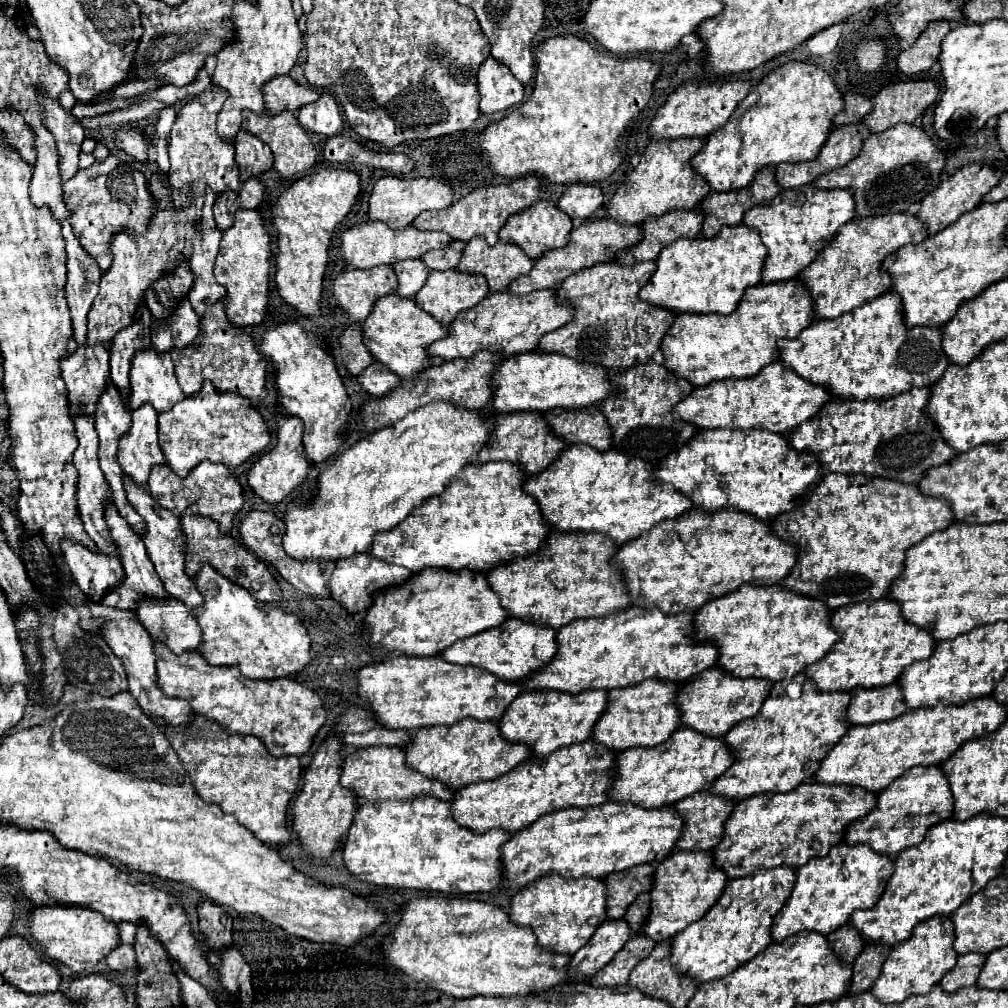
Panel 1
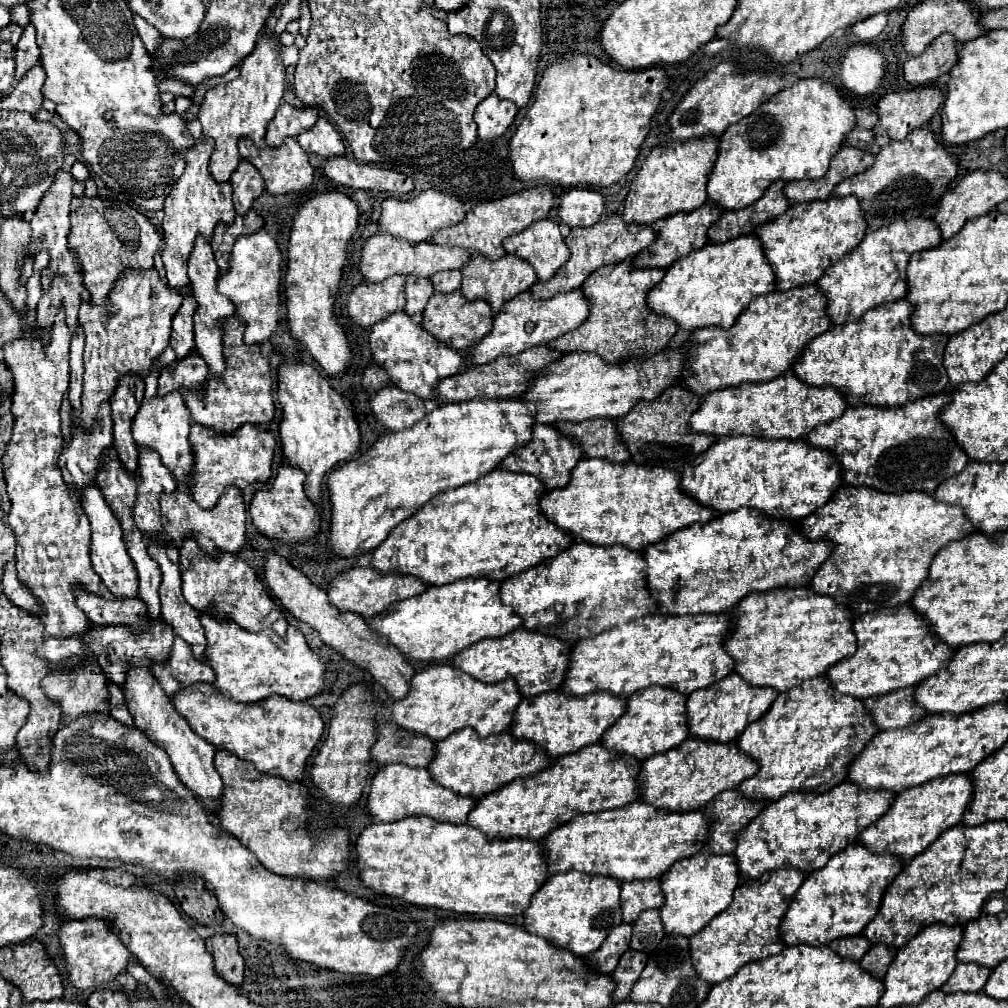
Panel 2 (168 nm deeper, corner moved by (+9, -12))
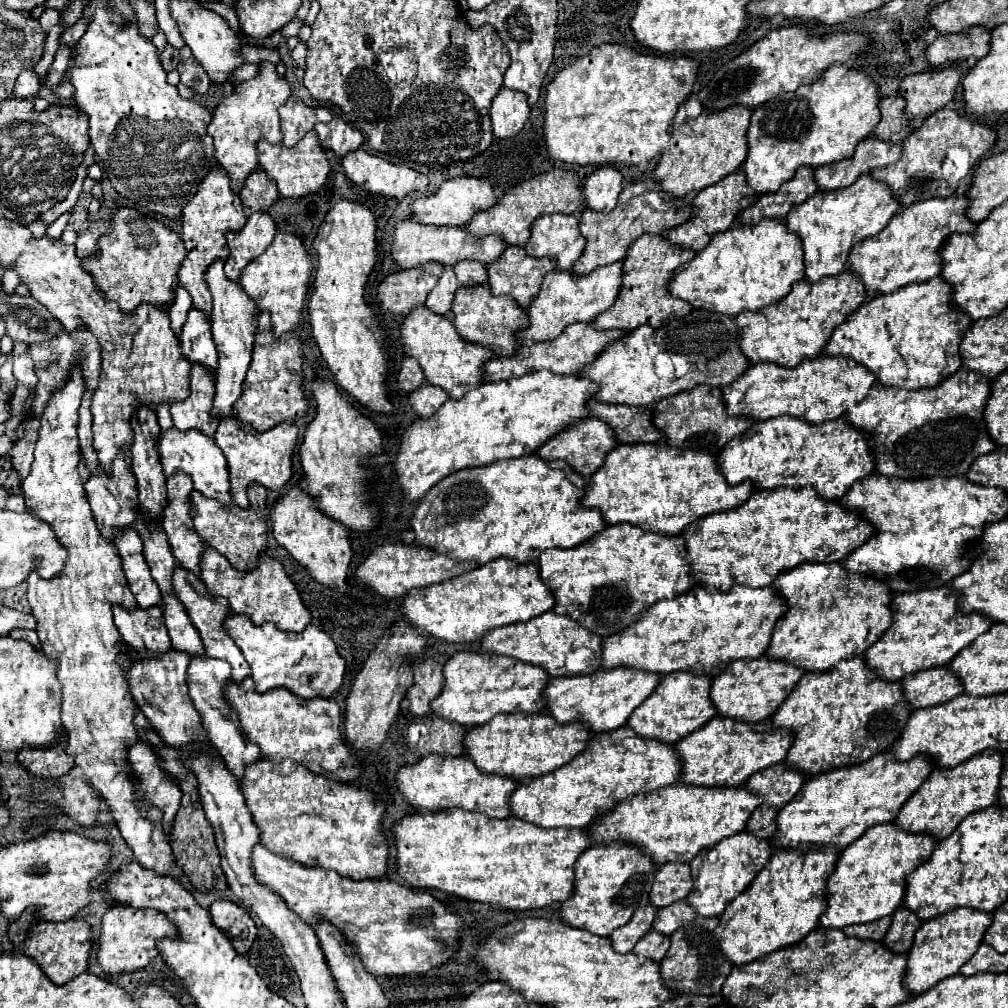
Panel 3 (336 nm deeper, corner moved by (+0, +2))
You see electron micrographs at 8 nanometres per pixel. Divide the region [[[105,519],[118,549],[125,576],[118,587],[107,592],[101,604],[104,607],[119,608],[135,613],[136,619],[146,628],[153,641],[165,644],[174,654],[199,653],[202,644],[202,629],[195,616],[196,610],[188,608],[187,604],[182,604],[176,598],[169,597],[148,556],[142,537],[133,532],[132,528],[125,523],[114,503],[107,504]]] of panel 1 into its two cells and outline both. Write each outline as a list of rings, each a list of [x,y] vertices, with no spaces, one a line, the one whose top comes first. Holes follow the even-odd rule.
[[[114,503],[107,504],[105,519],[109,526],[114,544],[116,544],[118,549],[119,559],[122,563],[122,567],[124,567],[125,576],[123,582],[118,584],[118,587],[112,588],[110,592],[107,592],[106,596],[102,598],[101,604],[104,607],[119,608],[124,611],[132,611],[132,613],[135,613],[138,609],[140,600],[163,600],[165,597],[169,597],[169,594],[167,594],[163,583],[156,573],[150,556],[148,556],[142,537],[138,536],[136,532],[133,532],[132,528],[125,523],[124,518],[117,512]]]
[[[165,597],[163,600],[140,600],[135,615],[138,622],[146,628],[153,641],[165,644],[171,652],[181,655],[186,652],[199,653],[200,651],[202,629],[198,625],[195,613],[196,610],[188,608],[187,604],[182,604],[176,598]]]

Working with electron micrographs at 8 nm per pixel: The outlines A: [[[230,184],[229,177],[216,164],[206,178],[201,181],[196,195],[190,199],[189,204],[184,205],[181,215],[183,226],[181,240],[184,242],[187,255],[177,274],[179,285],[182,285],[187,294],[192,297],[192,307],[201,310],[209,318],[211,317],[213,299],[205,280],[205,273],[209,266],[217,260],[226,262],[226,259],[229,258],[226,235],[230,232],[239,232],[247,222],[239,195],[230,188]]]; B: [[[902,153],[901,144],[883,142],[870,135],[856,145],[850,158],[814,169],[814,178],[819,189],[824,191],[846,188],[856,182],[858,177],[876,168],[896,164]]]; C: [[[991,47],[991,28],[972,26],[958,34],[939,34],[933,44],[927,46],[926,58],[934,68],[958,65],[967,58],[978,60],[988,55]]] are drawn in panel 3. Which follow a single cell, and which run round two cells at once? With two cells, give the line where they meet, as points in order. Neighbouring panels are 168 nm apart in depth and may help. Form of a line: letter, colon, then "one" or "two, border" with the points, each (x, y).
A: one
B: one
C: one

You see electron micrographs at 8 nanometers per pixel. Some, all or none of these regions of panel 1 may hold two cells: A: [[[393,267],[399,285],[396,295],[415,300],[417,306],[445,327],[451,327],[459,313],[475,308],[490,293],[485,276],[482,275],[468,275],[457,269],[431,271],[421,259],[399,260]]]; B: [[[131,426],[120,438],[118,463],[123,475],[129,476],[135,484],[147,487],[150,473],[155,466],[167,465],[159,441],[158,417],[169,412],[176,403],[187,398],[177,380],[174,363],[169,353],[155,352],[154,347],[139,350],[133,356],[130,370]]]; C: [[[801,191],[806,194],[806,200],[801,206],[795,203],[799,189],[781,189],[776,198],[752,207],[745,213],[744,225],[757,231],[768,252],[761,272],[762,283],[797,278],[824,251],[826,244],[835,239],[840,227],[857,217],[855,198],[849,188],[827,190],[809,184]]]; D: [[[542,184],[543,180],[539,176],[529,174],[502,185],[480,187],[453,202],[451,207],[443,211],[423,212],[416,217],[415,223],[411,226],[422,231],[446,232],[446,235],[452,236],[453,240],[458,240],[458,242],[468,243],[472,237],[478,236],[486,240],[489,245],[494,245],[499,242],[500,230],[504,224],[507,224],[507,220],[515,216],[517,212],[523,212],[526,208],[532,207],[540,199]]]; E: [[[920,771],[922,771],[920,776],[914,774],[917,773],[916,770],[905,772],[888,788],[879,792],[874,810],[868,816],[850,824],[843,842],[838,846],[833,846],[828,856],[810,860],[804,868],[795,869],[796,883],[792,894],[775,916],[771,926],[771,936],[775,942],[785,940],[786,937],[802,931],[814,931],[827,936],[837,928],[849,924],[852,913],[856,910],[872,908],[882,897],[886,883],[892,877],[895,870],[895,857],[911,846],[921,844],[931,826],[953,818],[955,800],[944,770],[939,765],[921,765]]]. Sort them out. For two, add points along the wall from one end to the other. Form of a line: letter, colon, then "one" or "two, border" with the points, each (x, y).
A: two, border (431, 271), (423, 285), (413, 298)
B: two, border (131, 411), (147, 402), (158, 415)
C: one
D: one
E: two, border (843, 841), (849, 844), (866, 843), (877, 853), (894, 857)

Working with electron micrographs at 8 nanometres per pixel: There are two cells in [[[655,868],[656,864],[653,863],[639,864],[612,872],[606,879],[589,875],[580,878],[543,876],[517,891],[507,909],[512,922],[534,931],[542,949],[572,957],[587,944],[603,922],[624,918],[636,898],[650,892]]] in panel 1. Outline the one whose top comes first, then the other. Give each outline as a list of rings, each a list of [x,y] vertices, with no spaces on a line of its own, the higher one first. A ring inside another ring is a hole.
[[[639,864],[633,868],[612,872],[605,879],[609,919],[624,918],[626,911],[642,893],[649,893],[654,883],[656,864]]]
[[[543,876],[517,891],[507,906],[512,922],[534,931],[538,945],[544,950],[573,956],[592,938],[596,930],[609,919],[605,879],[595,876],[564,878]]]

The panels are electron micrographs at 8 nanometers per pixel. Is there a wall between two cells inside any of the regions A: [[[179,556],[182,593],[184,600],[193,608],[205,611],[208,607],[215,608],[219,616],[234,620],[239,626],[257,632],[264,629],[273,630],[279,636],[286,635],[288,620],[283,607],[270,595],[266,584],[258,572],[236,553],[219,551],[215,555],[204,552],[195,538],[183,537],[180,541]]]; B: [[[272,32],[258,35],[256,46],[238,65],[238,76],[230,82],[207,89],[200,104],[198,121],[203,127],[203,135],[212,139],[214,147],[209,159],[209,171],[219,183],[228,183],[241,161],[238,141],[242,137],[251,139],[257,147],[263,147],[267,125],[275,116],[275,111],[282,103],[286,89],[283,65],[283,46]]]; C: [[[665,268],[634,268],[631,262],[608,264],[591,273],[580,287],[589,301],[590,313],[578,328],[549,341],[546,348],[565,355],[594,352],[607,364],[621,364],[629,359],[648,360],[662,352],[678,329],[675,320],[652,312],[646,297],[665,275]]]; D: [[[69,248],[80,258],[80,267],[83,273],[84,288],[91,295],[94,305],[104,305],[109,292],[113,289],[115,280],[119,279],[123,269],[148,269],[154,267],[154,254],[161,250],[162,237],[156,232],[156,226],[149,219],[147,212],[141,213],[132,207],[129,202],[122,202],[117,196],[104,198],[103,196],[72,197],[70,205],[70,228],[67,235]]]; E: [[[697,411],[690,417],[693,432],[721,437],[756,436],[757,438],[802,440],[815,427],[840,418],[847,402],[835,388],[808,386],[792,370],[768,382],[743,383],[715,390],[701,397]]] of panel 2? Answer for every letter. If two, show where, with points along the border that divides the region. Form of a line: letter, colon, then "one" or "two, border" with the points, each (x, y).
A: one
B: one
C: one
D: one
E: one

